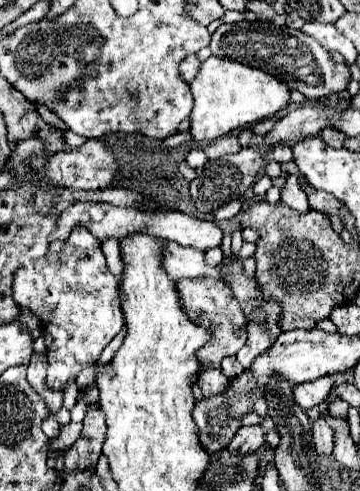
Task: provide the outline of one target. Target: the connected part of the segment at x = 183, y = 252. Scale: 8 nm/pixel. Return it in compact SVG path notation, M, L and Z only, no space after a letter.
M167 241L165 243L165 261L163 261L171 279L197 279L197 277L211 277L223 279L223 265L207 265L205 253L195 251L193 247L181 247L179 243Z

